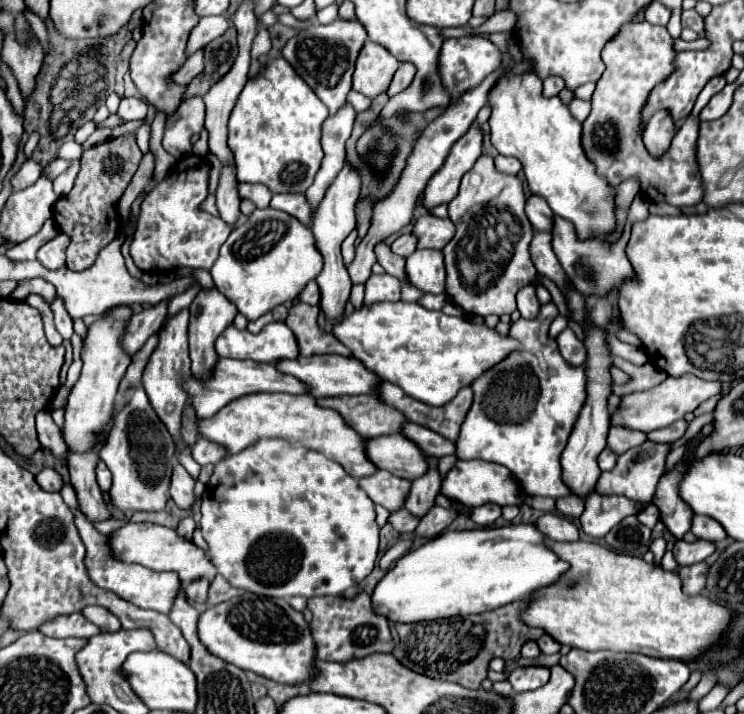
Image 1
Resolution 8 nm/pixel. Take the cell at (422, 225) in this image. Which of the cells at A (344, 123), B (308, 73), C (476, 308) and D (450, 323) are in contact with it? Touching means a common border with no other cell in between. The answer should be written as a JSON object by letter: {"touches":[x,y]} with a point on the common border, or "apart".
{"A":"apart","B":"apart","C":{"touches":[454,233]},"D":"apart"}

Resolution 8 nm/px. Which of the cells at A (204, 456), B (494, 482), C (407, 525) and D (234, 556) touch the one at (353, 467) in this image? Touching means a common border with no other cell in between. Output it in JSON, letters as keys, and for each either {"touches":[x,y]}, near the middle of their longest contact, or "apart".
{"A":{"touches":[215,443]},"B":"apart","C":"apart","D":{"touches":[298,447]}}

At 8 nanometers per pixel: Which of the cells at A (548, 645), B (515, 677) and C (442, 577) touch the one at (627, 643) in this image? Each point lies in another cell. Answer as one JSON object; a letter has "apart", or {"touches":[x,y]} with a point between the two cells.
{"A":{"touches":[553,638]},"B":"apart","C":{"touches":[559,576]}}

